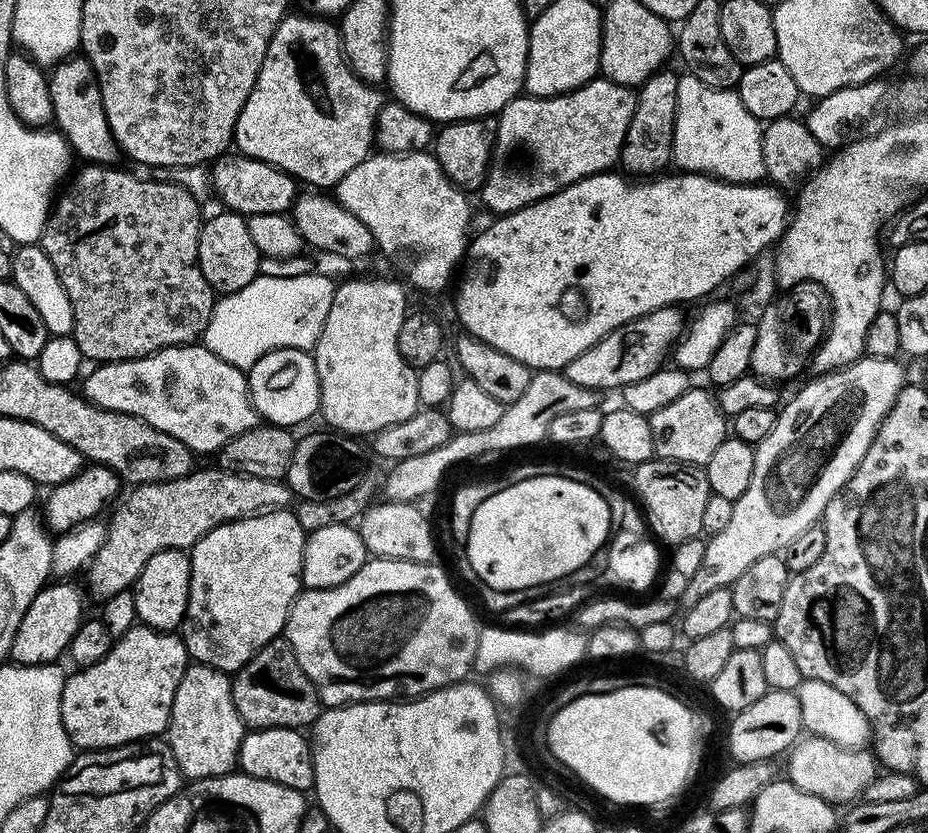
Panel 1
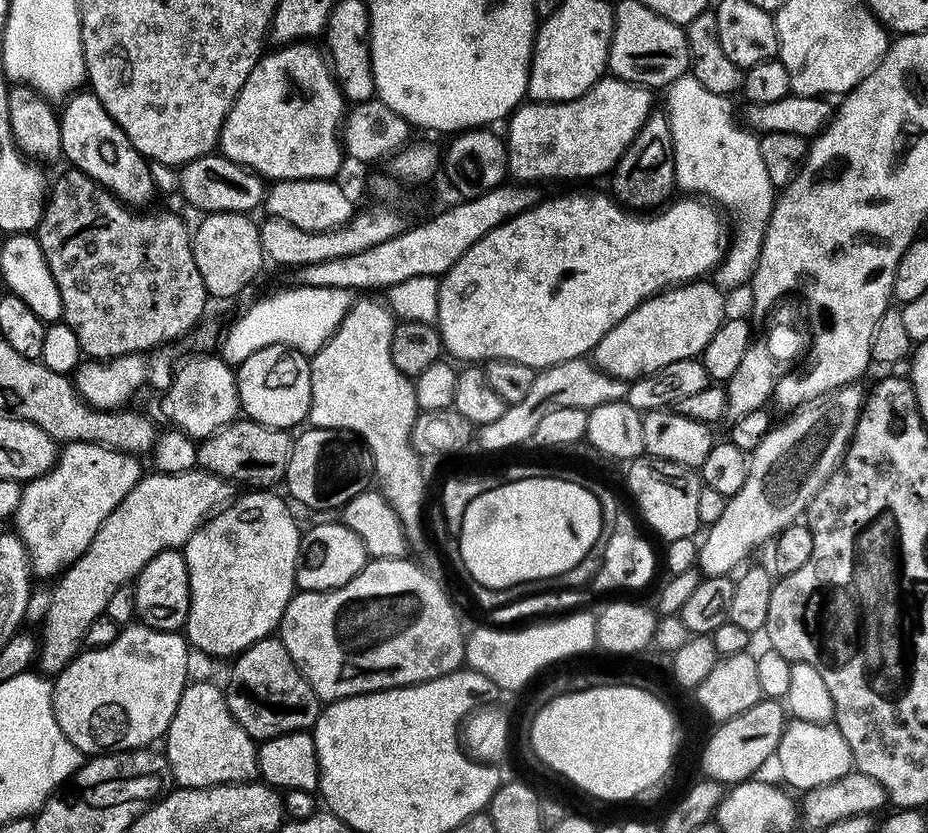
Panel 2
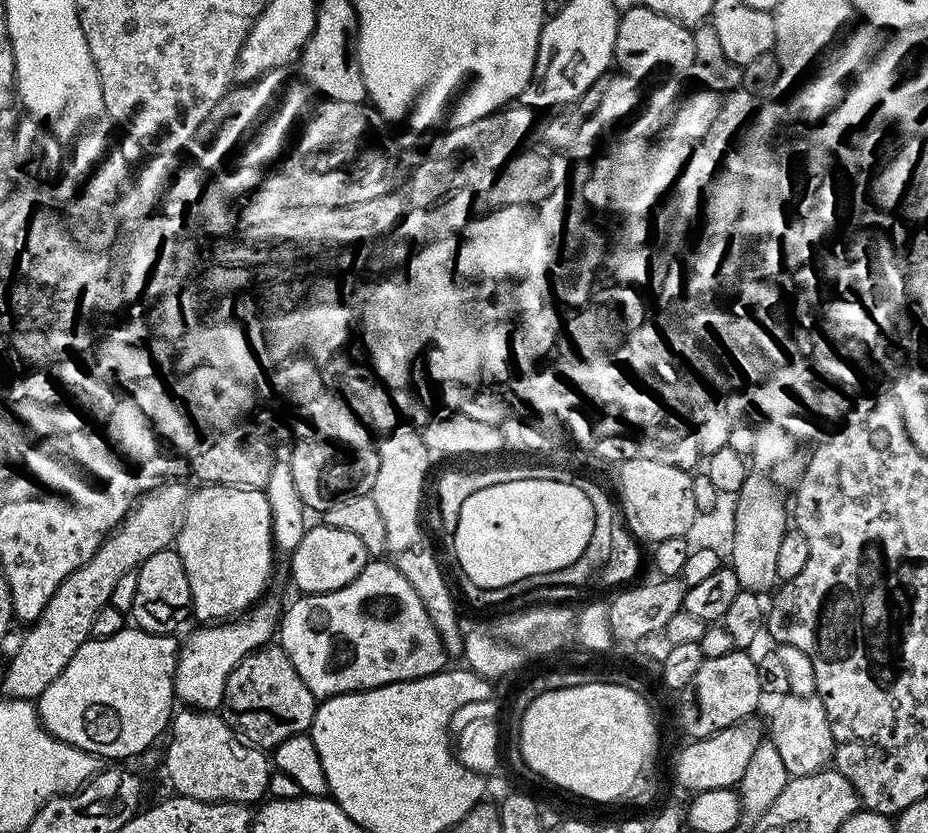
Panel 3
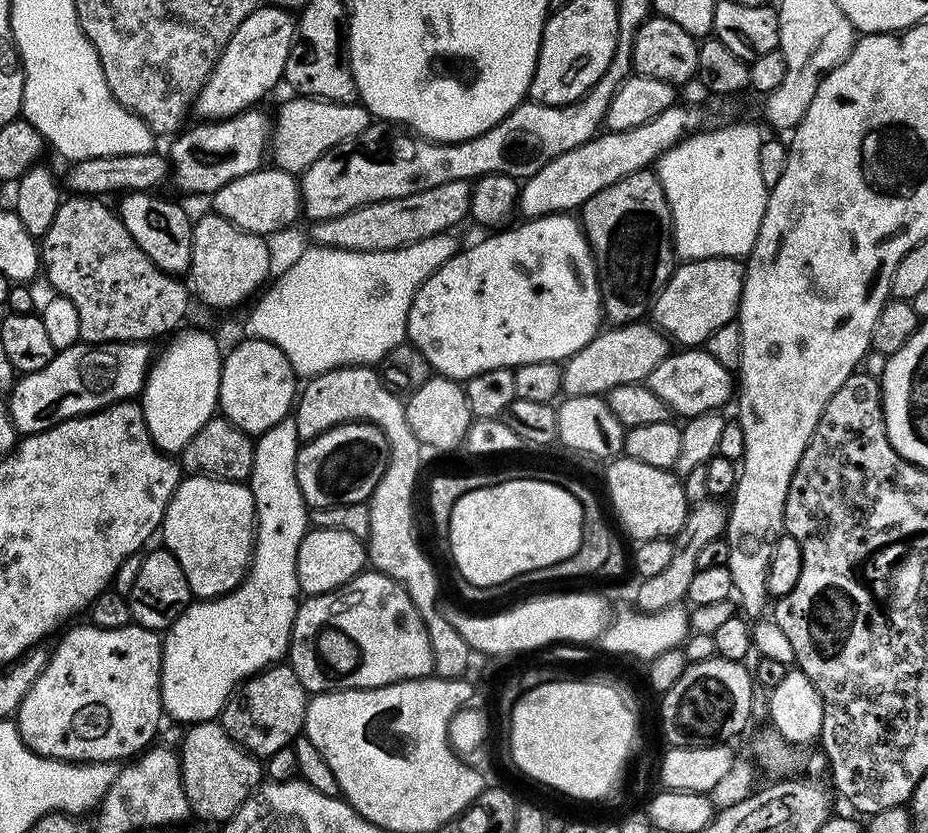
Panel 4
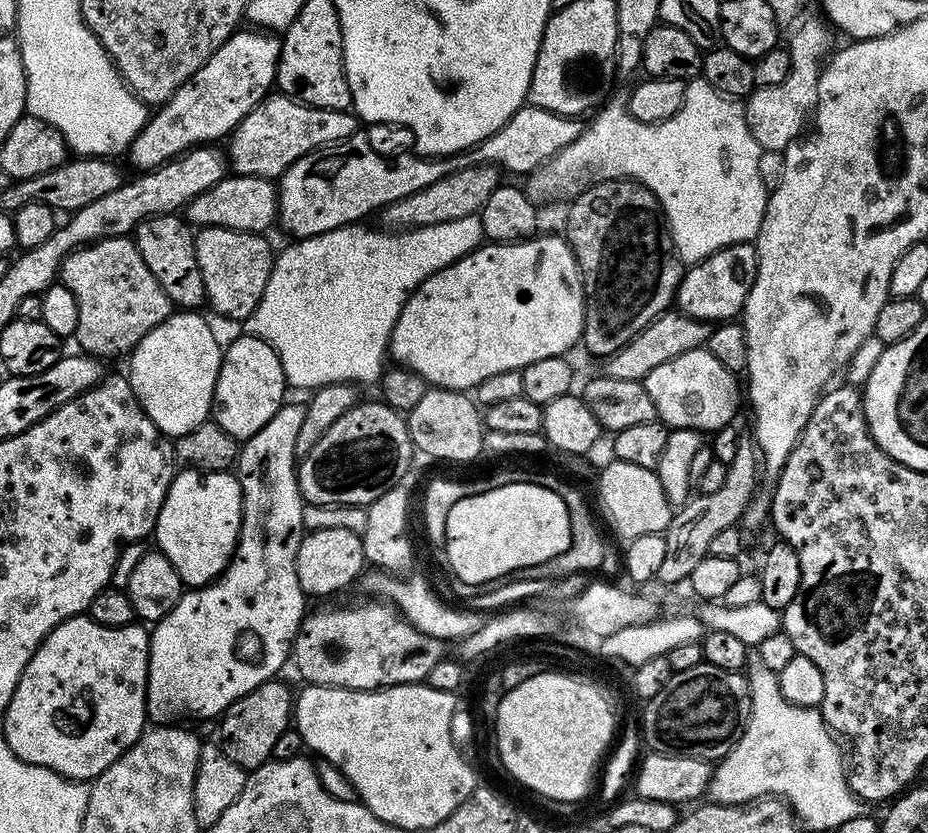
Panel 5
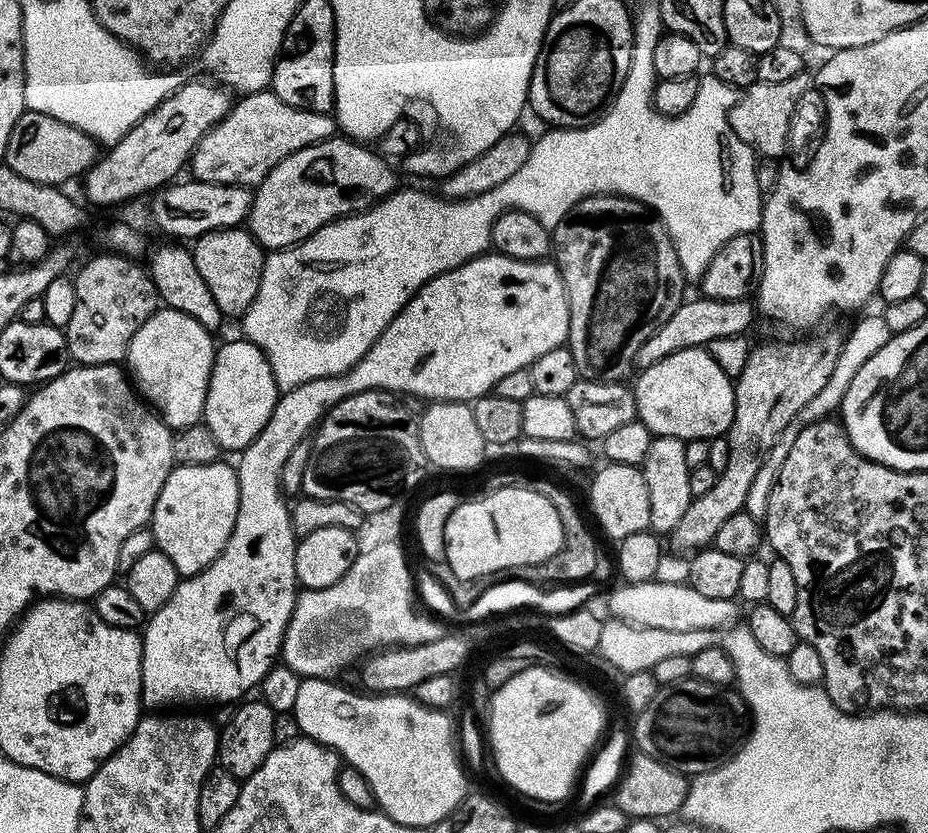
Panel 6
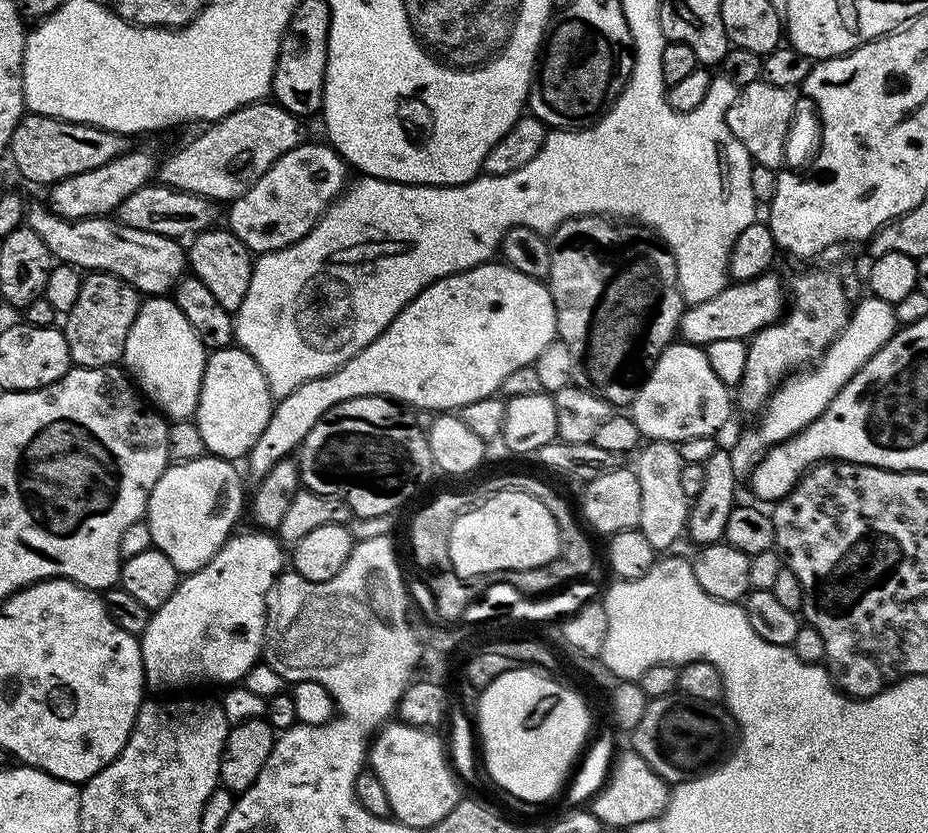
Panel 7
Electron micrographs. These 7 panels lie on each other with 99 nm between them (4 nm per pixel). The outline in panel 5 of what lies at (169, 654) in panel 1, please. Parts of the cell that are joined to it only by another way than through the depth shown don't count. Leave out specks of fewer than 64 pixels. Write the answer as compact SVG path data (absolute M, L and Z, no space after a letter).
M81 614L79 616L71 616L68 620L63 620L61 624L54 626L54 630L50 630L50 634L40 643L38 650L30 658L30 662L26 666L26 670L10 698L10 706L2 717L2 724L4 724L2 738L10 746L10 750L14 750L14 754L18 758L22 758L22 762L48 768L50 771L59 774L59 776L66 777L67 780L91 782L97 776L101 776L128 747L135 744L144 735L146 725L149 723L148 641L150 632L147 627L144 627L144 629L139 628L139 626L144 627L139 623L133 622L121 628L111 628L110 626L102 626L98 622L94 622L92 617L87 614Z

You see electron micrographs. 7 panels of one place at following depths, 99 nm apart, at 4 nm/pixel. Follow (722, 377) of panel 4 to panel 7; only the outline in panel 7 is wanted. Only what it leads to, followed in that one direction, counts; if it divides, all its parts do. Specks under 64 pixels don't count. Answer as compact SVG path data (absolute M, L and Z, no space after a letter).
M673 342L666 350L662 350L656 365L645 376L644 383L631 402L630 415L645 441L669 440L671 444L679 445L686 438L715 437L716 431L727 422L732 408L734 412L733 393L722 382L718 382L718 376L711 369L710 362L706 362L703 347L687 342Z

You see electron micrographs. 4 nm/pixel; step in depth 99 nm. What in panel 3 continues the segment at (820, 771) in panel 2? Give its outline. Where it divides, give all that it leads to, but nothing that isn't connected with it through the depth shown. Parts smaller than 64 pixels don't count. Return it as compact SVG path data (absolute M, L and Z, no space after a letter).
M787 695L772 712L772 733L770 739L778 748L778 753L785 762L789 777L805 776L821 771L824 764L833 759L834 741L830 722L826 714L826 706L819 695L794 696Z

